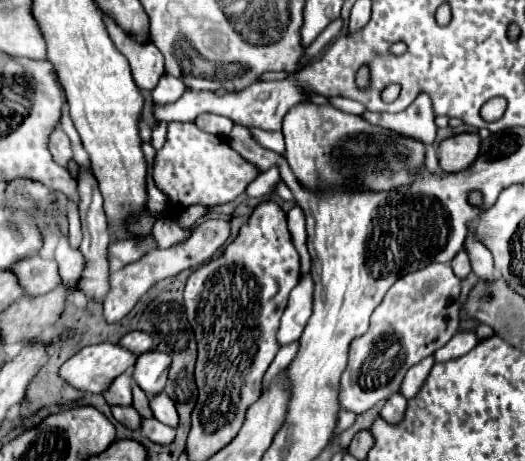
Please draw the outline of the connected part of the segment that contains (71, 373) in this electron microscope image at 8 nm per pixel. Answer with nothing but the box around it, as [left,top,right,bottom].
[60,344,136,394]

